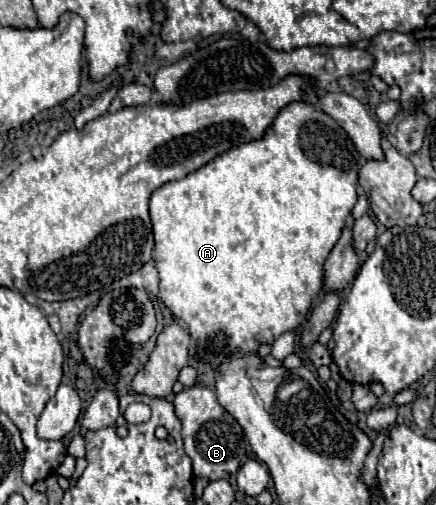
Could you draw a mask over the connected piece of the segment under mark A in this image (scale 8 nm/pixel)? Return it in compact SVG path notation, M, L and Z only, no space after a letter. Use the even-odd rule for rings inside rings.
M292 102L288 104L274 120L272 128L266 132L262 140L254 140L242 146L236 146L220 156L216 156L212 162L208 162L204 168L188 174L182 180L168 182L160 186L150 200L150 218L154 228L154 262L160 276L160 300L164 302L166 310L172 318L176 318L186 332L190 332L190 338L196 342L198 352L194 358L198 364L204 364L212 370L216 370L228 356L246 356L250 352L256 352L262 344L274 344L278 336L284 332L296 330L300 324L304 324L312 302L322 294L324 288L324 262L334 244L340 238L340 232L346 224L346 218L350 216L350 210L354 208L358 194L358 172L362 166L362 158L358 156L352 140L348 134L340 128L336 120L326 116L322 110L314 108L306 102Z

